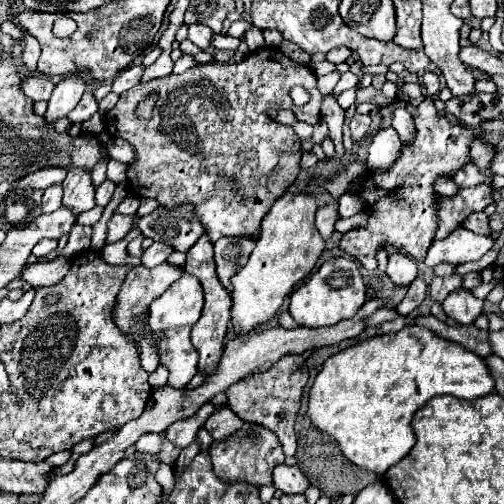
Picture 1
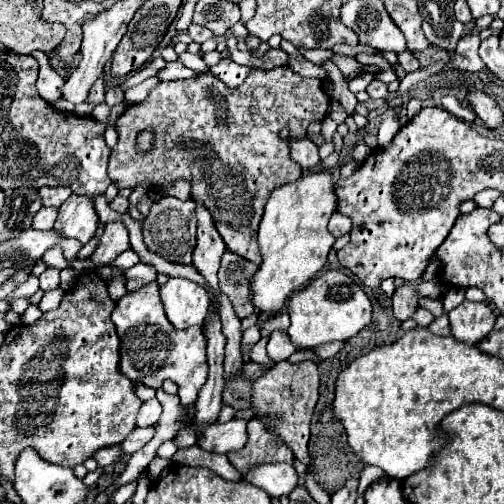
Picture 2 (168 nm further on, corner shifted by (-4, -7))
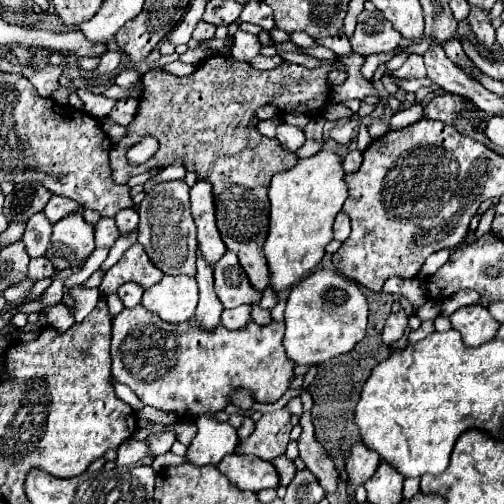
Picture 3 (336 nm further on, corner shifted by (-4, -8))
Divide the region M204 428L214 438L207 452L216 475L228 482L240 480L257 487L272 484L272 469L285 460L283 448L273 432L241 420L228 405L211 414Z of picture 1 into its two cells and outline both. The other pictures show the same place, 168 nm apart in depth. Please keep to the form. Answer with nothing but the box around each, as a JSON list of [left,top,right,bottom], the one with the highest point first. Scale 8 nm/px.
[[204,405,244,442],[207,421,285,487]]

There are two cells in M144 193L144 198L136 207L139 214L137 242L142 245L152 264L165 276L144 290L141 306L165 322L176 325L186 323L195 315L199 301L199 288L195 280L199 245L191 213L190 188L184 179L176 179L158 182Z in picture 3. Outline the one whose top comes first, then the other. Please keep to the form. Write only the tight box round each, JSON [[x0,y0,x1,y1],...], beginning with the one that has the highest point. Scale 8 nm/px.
[[136,179,199,277],[141,275,199,325]]

